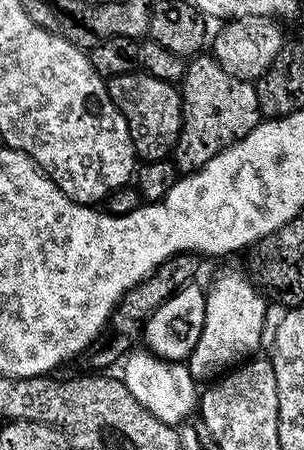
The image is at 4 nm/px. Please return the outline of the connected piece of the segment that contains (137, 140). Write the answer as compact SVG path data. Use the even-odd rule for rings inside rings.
M144 71L129 72L119 76L111 76L106 80L106 89L120 114L124 114L124 122L128 122L130 137L139 161L165 160L171 155L176 142L182 133L182 93L177 87L160 78L152 78L152 74Z

